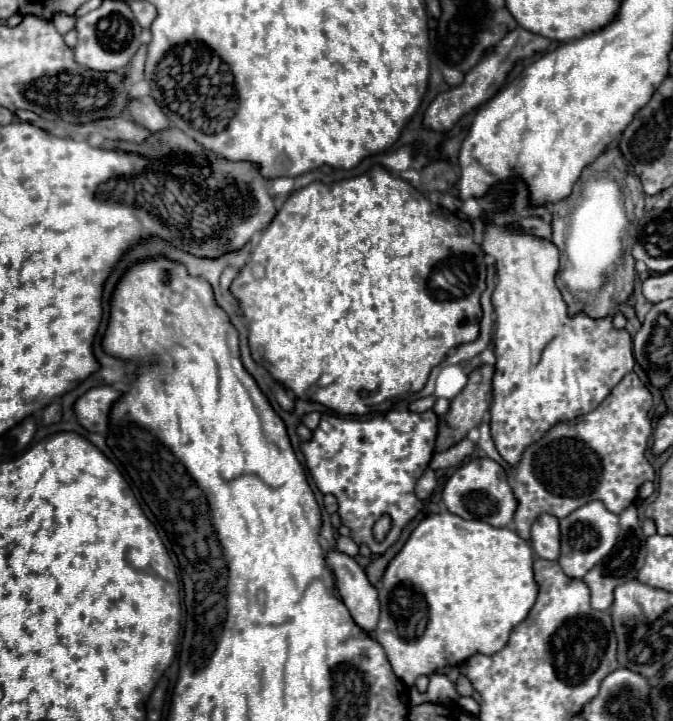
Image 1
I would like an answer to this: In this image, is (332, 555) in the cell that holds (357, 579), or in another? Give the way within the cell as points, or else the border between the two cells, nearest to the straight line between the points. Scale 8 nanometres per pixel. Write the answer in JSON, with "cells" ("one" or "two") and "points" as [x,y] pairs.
{"cells":"one","points":[[359,572]]}

